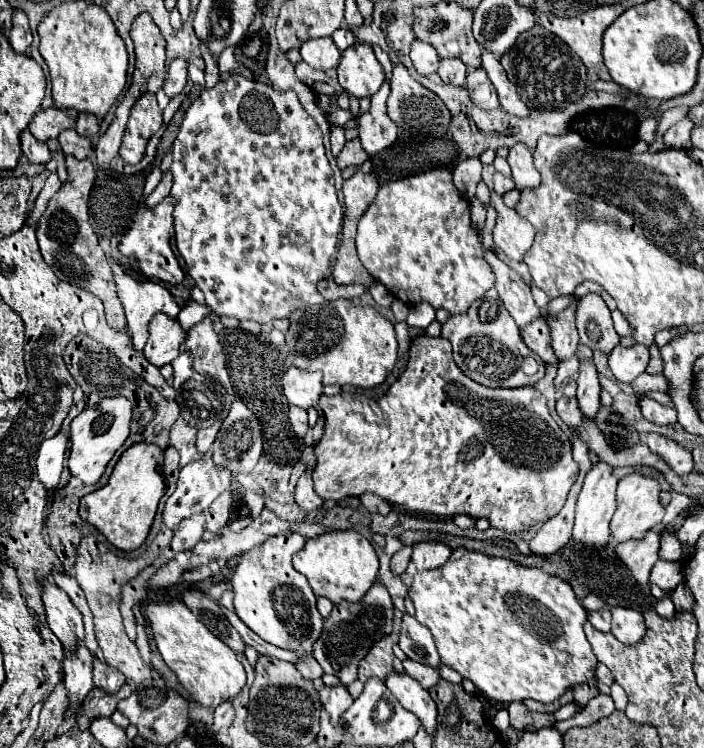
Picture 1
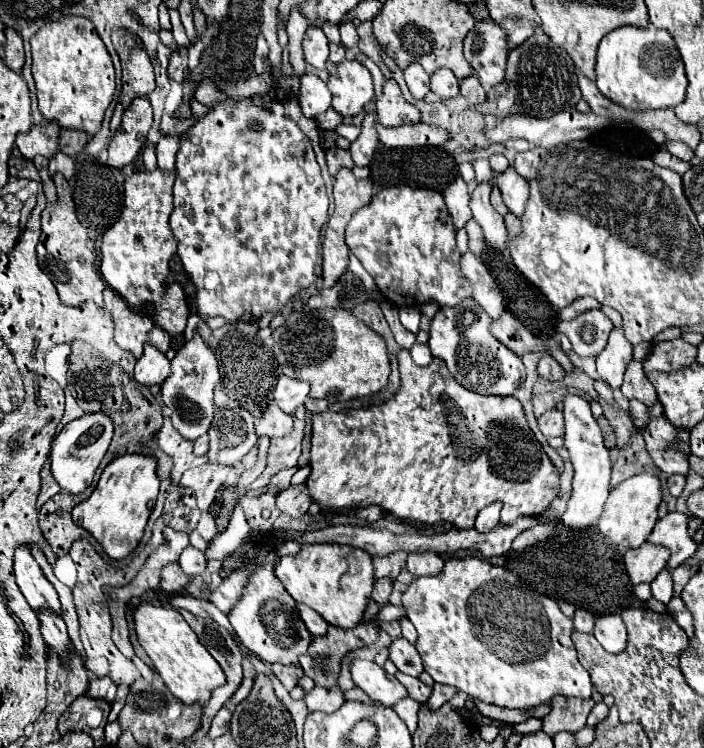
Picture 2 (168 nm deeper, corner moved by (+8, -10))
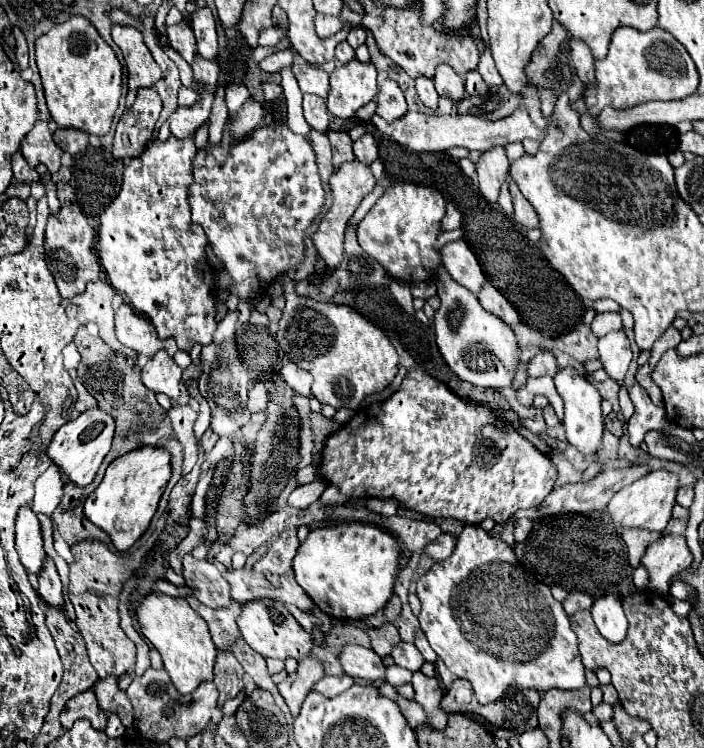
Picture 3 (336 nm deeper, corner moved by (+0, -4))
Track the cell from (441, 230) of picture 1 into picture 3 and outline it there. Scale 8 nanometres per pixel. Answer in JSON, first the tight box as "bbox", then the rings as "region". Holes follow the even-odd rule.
{"bbox":[357,183,447,283],"region":[[[393,183],[359,223],[357,241],[361,249],[369,257],[375,257],[393,279],[407,283],[429,281],[437,269],[443,267],[441,251],[435,249],[435,243],[441,233],[441,221],[447,213],[445,205],[443,195],[431,185]]]}

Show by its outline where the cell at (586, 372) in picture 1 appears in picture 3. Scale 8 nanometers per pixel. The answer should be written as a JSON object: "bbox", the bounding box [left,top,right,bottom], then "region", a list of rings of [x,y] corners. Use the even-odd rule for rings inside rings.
{"bbox":[553,369,605,457],"region":[[[559,369],[559,373],[555,375],[553,381],[555,381],[557,393],[565,401],[563,427],[567,431],[567,441],[581,455],[593,455],[595,457],[601,449],[601,439],[603,439],[603,431],[605,431],[605,419],[601,413],[601,395],[597,393],[597,389],[591,385],[591,381],[587,377],[581,377],[573,369]]]}

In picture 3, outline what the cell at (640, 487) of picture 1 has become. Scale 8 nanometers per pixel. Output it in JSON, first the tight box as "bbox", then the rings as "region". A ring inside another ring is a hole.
{"bbox":[607,469,679,531],"region":[[[665,469],[659,471],[651,471],[647,475],[643,475],[641,479],[637,479],[635,483],[623,487],[621,491],[617,491],[609,505],[607,511],[611,515],[611,519],[615,523],[619,523],[621,527],[629,527],[629,529],[649,529],[649,531],[663,531],[667,527],[667,521],[671,519],[671,507],[675,503],[675,495],[677,495],[679,483],[677,483],[677,475]]]}

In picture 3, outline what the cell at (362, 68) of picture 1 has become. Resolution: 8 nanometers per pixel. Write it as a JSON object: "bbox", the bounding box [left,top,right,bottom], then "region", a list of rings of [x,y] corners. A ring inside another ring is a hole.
{"bbox":[327,59,377,119],"region":[[[353,59],[331,73],[327,109],[339,119],[349,119],[377,95],[377,89],[375,65]]]}

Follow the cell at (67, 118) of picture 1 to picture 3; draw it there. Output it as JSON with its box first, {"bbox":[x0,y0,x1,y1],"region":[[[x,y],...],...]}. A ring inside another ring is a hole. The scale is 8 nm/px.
{"bbox":[21,121,63,173],"region":[[[37,121],[35,129],[25,135],[25,139],[21,141],[21,153],[31,167],[45,163],[49,173],[57,173],[61,167],[63,151],[55,145],[47,121]]]}

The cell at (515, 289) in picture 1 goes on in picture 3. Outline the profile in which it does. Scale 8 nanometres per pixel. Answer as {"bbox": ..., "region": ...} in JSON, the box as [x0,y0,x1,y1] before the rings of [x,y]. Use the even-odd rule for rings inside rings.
{"bbox":[441,241,487,295],"region":[[[465,241],[447,243],[441,253],[443,253],[443,265],[453,277],[453,281],[457,281],[459,285],[467,287],[477,295],[487,279],[469,245]]]}

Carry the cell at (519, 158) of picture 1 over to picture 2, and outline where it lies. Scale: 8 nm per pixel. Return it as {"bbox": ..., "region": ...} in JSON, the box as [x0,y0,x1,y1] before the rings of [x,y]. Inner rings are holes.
{"bbox":[497,167,527,217],"region":[[[509,167],[505,173],[497,173],[497,187],[501,189],[503,201],[509,211],[521,217],[527,203],[527,181],[521,179],[521,175],[515,175],[515,171],[511,171]]]}

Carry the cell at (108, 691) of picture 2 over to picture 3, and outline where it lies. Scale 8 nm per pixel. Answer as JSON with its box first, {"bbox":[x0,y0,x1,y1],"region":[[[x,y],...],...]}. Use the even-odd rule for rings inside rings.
{"bbox":[93,677,133,729],"region":[[[117,677],[99,679],[93,685],[93,691],[95,691],[97,699],[99,699],[99,707],[105,713],[119,715],[121,723],[125,725],[125,729],[133,729],[133,707],[131,707],[131,701],[129,701],[127,693],[119,689]]]}

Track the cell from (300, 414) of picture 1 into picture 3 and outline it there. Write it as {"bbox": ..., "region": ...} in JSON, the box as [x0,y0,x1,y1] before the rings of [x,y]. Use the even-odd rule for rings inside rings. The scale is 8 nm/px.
{"bbox":[249,383,269,413],"region":[[[257,383],[251,391],[249,391],[249,409],[251,413],[265,413],[269,403],[269,391],[263,383]]]}

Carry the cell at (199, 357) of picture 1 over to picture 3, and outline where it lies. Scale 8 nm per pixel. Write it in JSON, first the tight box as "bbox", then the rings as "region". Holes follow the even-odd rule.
{"bbox":[189,123,325,301],"region":[[[275,123],[275,127],[273,125],[259,127],[251,135],[247,135],[241,141],[235,141],[231,145],[207,143],[207,147],[199,149],[195,159],[193,159],[193,177],[195,177],[195,181],[189,187],[189,207],[191,207],[191,213],[193,213],[193,221],[205,229],[207,241],[209,241],[211,249],[213,249],[215,257],[223,263],[223,269],[229,273],[229,277],[231,277],[229,291],[231,293],[235,293],[241,301],[257,299],[257,297],[263,295],[268,285],[275,281],[276,277],[279,277],[281,273],[289,273],[289,271],[297,271],[299,269],[299,265],[305,259],[305,233],[307,233],[309,225],[315,221],[315,217],[321,213],[323,203],[325,203],[325,189],[323,189],[321,177],[319,177],[315,151],[313,151],[313,145],[311,145],[311,141],[307,137],[291,133],[287,123]]]}

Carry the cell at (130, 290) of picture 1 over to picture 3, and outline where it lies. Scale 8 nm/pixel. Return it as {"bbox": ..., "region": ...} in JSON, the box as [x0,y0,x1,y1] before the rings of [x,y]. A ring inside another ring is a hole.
{"bbox":[115,303,177,357],"region":[[[123,303],[115,313],[115,331],[117,331],[117,339],[123,345],[135,349],[139,355],[151,357],[159,349],[165,349],[169,355],[177,353],[177,343],[173,339],[161,341],[151,321],[135,313],[127,303]]]}

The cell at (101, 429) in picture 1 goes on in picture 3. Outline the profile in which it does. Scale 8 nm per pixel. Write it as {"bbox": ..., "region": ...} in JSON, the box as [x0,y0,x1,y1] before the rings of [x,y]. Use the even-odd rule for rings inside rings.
{"bbox":[47,409,115,487],"region":[[[89,409],[85,413],[81,413],[75,421],[69,421],[65,423],[53,437],[53,441],[49,443],[47,447],[47,455],[51,457],[51,461],[79,487],[87,487],[103,457],[109,453],[111,449],[111,439],[113,439],[113,433],[115,433],[115,421],[111,415],[103,413],[101,409]]]}

